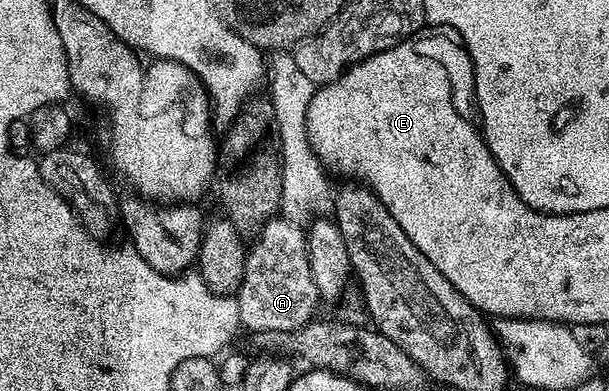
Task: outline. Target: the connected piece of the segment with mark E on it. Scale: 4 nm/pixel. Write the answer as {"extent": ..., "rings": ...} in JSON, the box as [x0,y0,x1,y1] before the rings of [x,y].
{"extent":[306,32,584,324],"rings":[[[444,32],[436,33],[440,34],[428,34],[425,38],[420,38],[421,36],[405,38],[403,42],[394,44],[388,50],[363,58],[360,62],[349,66],[332,82],[319,87],[313,93],[306,112],[306,132],[310,148],[318,156],[320,165],[325,171],[333,175],[334,173],[341,174],[344,180],[355,180],[376,194],[378,200],[382,200],[382,204],[390,212],[390,216],[398,220],[402,232],[410,236],[418,252],[422,252],[422,256],[426,256],[430,264],[434,264],[434,268],[438,268],[438,272],[442,272],[442,276],[446,276],[446,280],[450,280],[450,284],[454,284],[458,293],[481,314],[491,316],[493,319],[494,317],[500,318],[499,320],[539,318],[567,320],[569,323],[578,324],[578,316],[580,312],[584,312],[584,296],[578,292],[578,286],[582,284],[584,278],[574,270],[574,264],[567,258],[570,252],[570,238],[574,236],[574,214],[544,214],[540,210],[530,208],[520,199],[518,192],[494,160],[477,123],[473,119],[471,122],[464,115],[463,108],[452,99],[452,94],[471,95],[473,93],[472,57],[455,37]]]}

